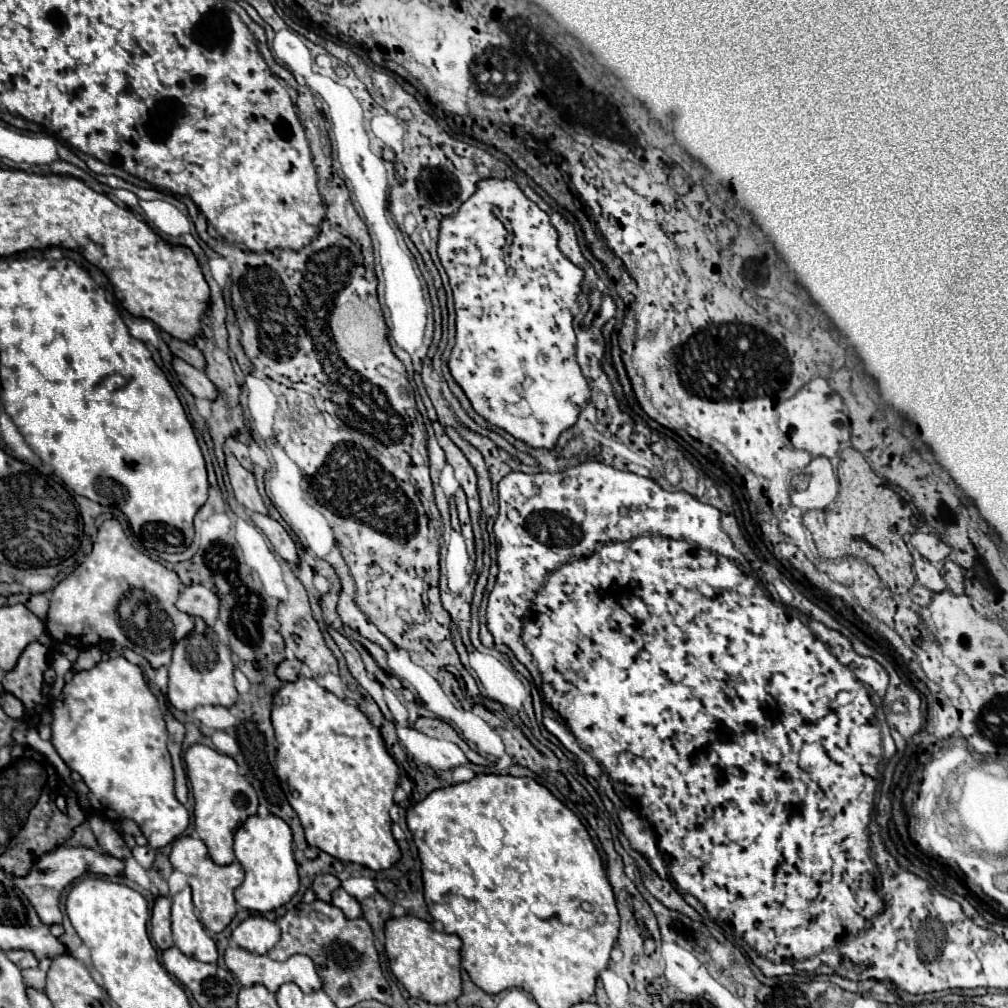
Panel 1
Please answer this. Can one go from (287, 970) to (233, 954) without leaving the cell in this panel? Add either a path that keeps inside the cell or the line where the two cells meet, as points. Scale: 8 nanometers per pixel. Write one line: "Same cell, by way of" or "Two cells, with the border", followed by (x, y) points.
Same cell, by way of (269, 963)

